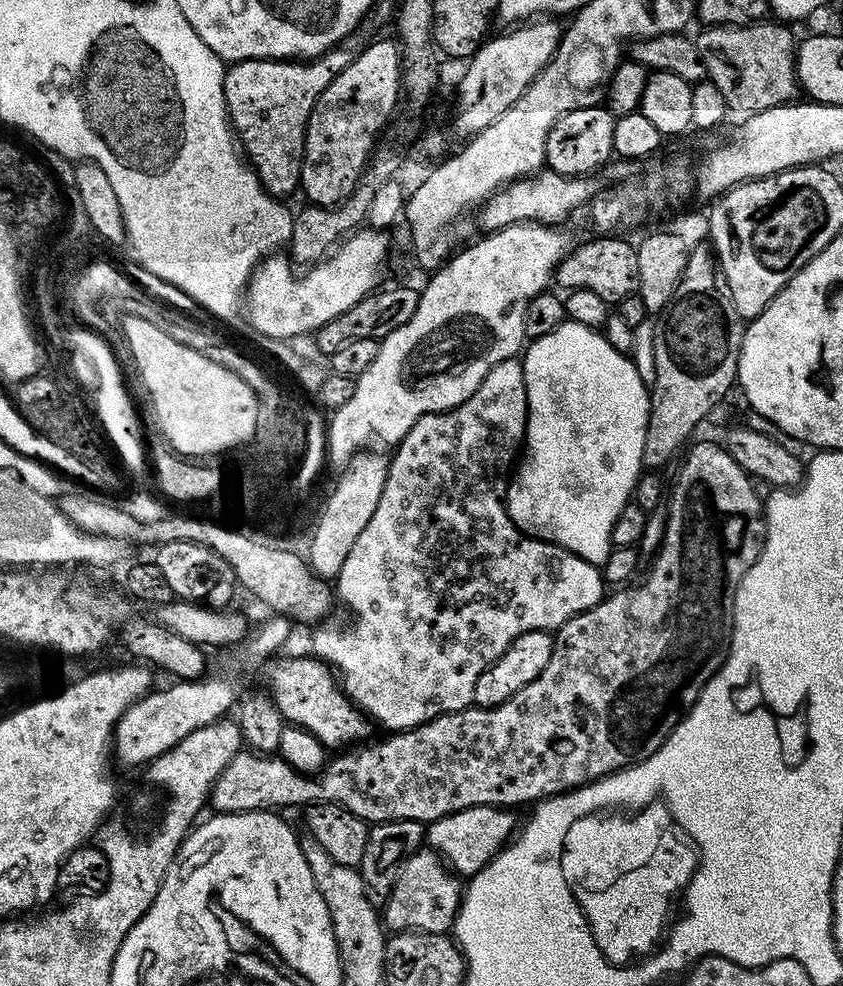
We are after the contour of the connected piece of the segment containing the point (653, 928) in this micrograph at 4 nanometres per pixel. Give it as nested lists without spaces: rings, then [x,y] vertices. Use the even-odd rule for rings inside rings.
[[[663,802],[645,804],[633,816],[614,816],[618,814],[606,814],[610,816],[600,817],[600,814],[580,814],[575,817],[574,823],[566,830],[566,838],[560,849],[560,874],[566,878],[578,906],[583,910],[584,916],[588,920],[590,930],[596,939],[596,947],[602,950],[602,954],[611,964],[621,966],[631,965],[641,958],[649,955],[661,943],[666,929],[669,927],[670,919],[668,915],[672,912],[672,903],[677,903],[678,897],[691,882],[692,876],[698,867],[698,853],[691,840],[685,836],[684,832],[676,824],[676,819],[670,814],[668,805]]]

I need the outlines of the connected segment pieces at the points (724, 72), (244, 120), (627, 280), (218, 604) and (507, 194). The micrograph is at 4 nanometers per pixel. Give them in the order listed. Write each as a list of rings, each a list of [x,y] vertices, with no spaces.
[[[780,22],[747,24],[745,28],[710,28],[695,33],[698,54],[702,54],[707,79],[718,88],[734,113],[751,114],[787,104],[798,92],[796,48],[791,27]]]
[[[337,46],[305,60],[237,60],[225,71],[228,119],[242,141],[247,163],[271,196],[288,198],[284,196],[299,189],[308,119],[333,75],[354,62],[357,49],[348,47]]]
[[[596,234],[593,240],[588,240],[585,244],[580,244],[569,250],[560,265],[556,267],[554,273],[555,283],[561,284],[564,290],[581,288],[582,290],[594,290],[610,306],[619,305],[620,301],[625,300],[627,296],[637,295],[638,286],[638,254],[636,253],[636,244],[633,241],[619,240],[616,234]]]
[[[171,540],[159,545],[155,552],[154,563],[158,570],[162,570],[162,575],[170,585],[175,599],[217,610],[227,609],[231,605],[228,603],[231,602],[232,595],[238,592],[238,581],[230,562],[226,562],[222,554],[189,540],[186,542]]]
[[[541,170],[523,180],[513,180],[495,192],[488,200],[479,205],[480,224],[485,233],[497,232],[508,224],[539,222],[549,226],[560,226],[571,212],[587,205],[597,195],[598,187],[588,176],[563,176],[557,172]]]

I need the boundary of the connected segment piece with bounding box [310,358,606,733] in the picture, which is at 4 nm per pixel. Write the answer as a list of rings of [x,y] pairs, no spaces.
[[[516,358],[503,360],[493,366],[490,374],[482,378],[478,390],[474,390],[474,394],[470,394],[470,398],[466,398],[466,402],[462,402],[457,408],[451,408],[448,412],[431,412],[428,416],[420,417],[416,425],[405,434],[404,439],[395,445],[393,452],[396,453],[391,453],[390,456],[388,477],[382,490],[382,498],[378,498],[378,506],[374,514],[370,514],[366,530],[358,534],[358,542],[354,542],[346,562],[342,562],[342,570],[336,575],[334,592],[339,603],[341,600],[352,611],[352,625],[349,628],[328,623],[320,626],[325,628],[320,628],[313,634],[311,655],[335,669],[339,683],[349,700],[363,709],[373,721],[376,719],[382,727],[388,728],[384,730],[389,733],[417,728],[419,724],[425,724],[436,716],[444,716],[447,712],[457,712],[469,707],[474,698],[474,686],[478,682],[478,674],[482,674],[482,670],[486,670],[489,664],[494,663],[506,650],[506,646],[510,646],[510,642],[518,638],[518,634],[526,634],[530,630],[552,632],[561,628],[570,618],[590,610],[606,595],[606,581],[597,565],[586,562],[581,556],[576,556],[570,550],[552,544],[549,540],[526,535],[508,517],[506,477],[521,451],[527,425],[528,399],[524,366]]]

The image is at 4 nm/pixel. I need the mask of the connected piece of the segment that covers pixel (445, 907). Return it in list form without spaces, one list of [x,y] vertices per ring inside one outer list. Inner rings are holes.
[[[424,846],[415,852],[400,866],[400,873],[394,882],[394,890],[390,890],[390,898],[382,906],[382,923],[385,929],[393,933],[398,932],[433,932],[434,934],[448,934],[453,931],[456,915],[460,909],[462,895],[462,880],[455,872],[446,867],[445,861],[431,848]]]

